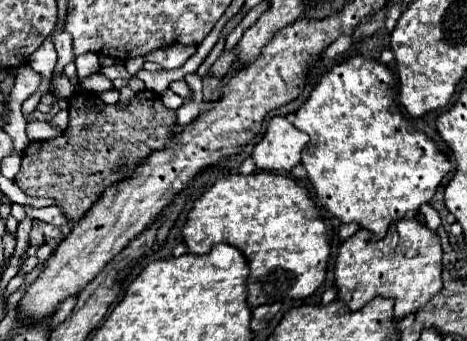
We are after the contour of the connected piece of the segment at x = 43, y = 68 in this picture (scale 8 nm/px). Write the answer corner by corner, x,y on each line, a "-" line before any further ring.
49,36
49,38
31,54
31,58
29,58
29,66
31,66
35,72
39,72
39,74
43,76
43,82
41,82
39,90
37,90
29,100
23,102
23,104
29,104
31,112
35,110
35,106
37,106
39,100
41,100
41,96
43,96
43,94
47,92
47,88
49,88
51,72
53,72
53,68
55,68
55,62
57,62
57,52
55,52
53,42
51,42
51,36

